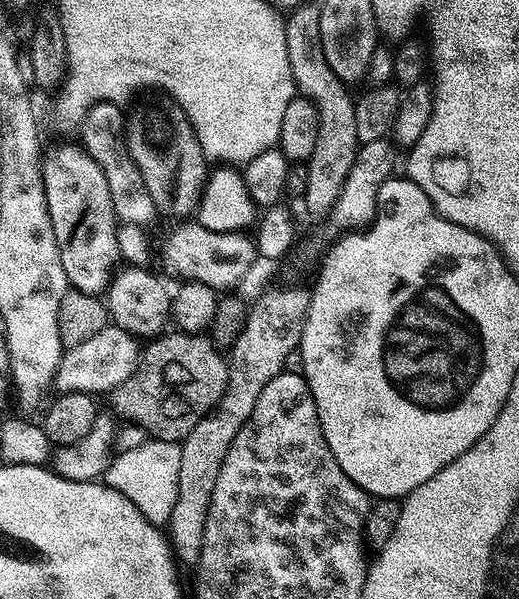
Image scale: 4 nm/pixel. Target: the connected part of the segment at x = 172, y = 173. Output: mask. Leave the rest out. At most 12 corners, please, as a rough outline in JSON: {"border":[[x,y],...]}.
{"border":[[176,103],[137,105],[123,136],[158,210],[198,208],[207,158]]}

